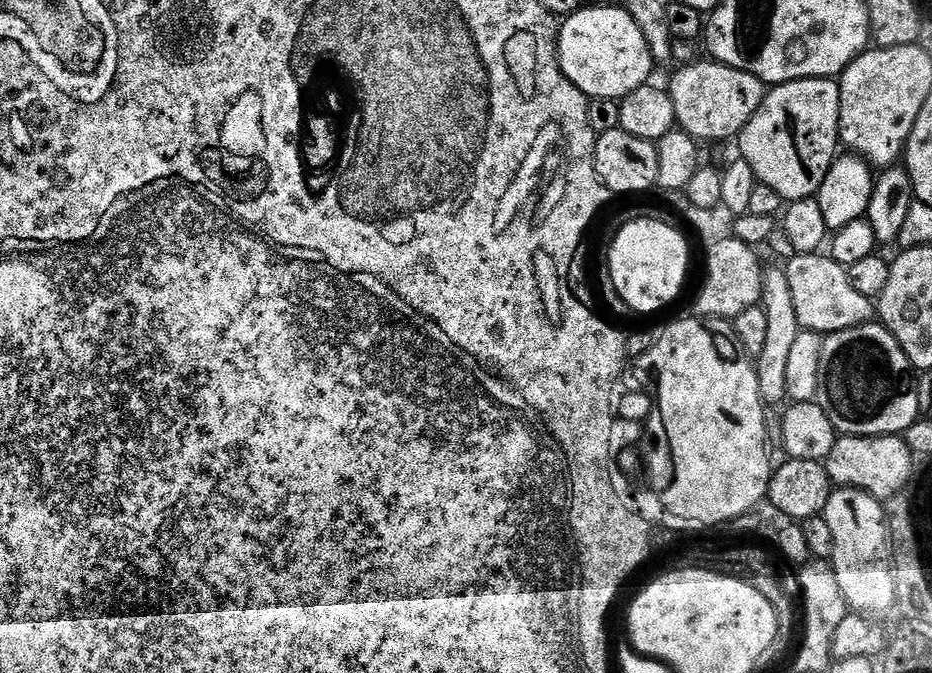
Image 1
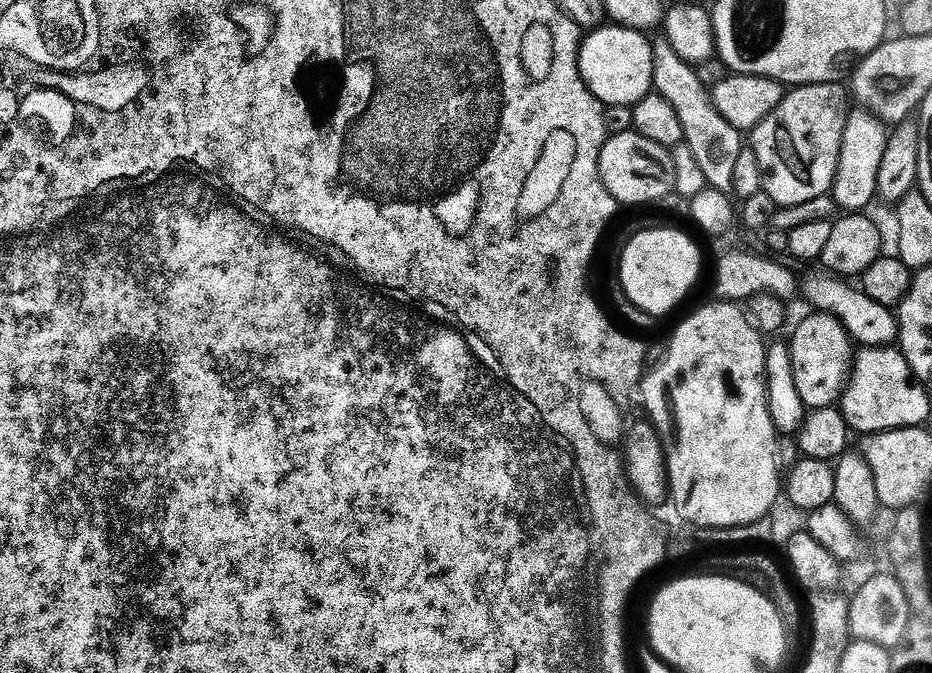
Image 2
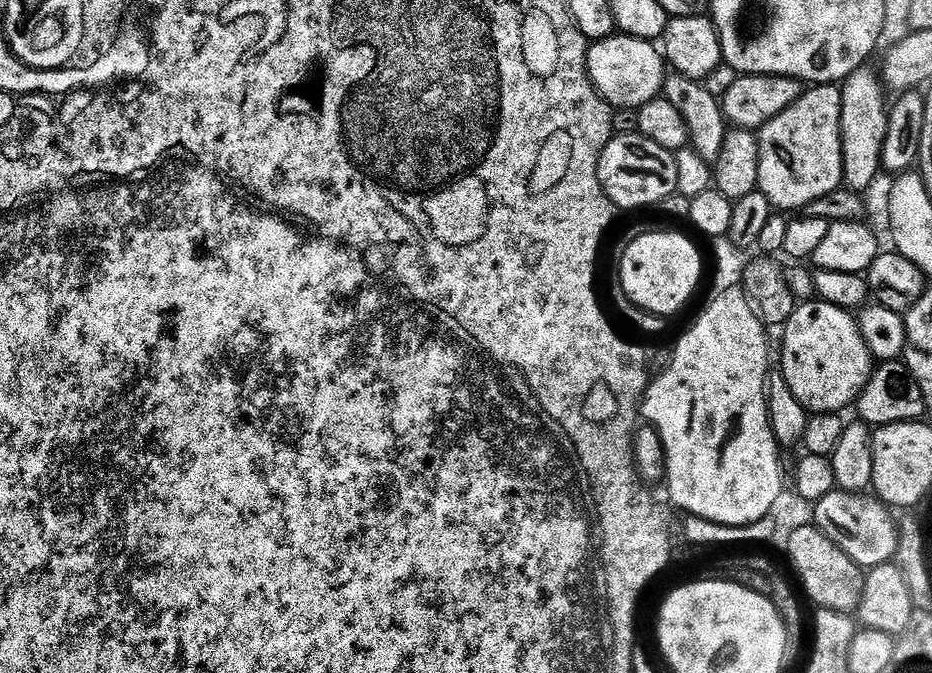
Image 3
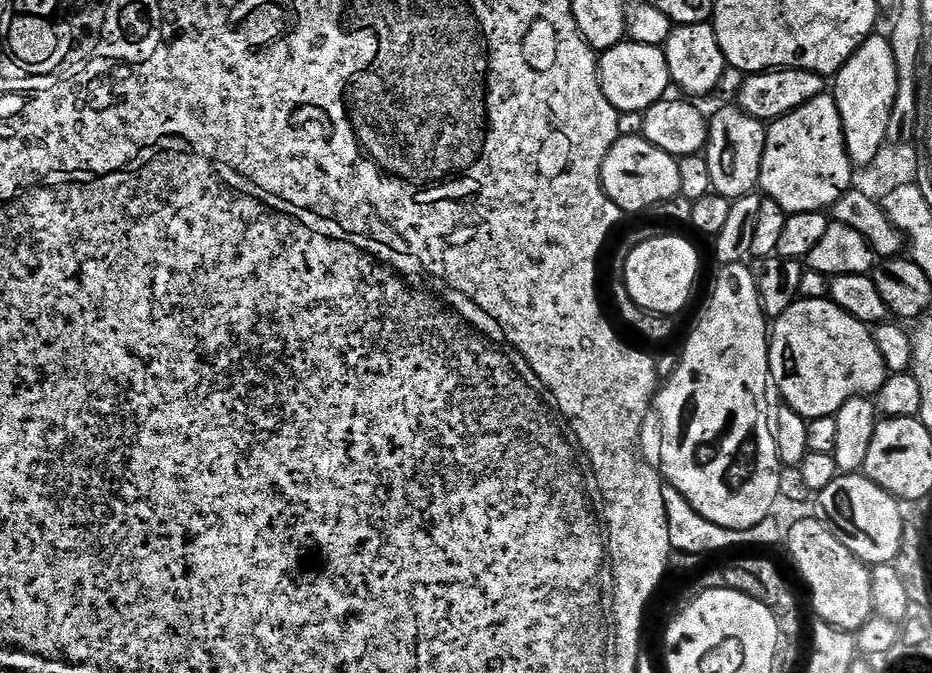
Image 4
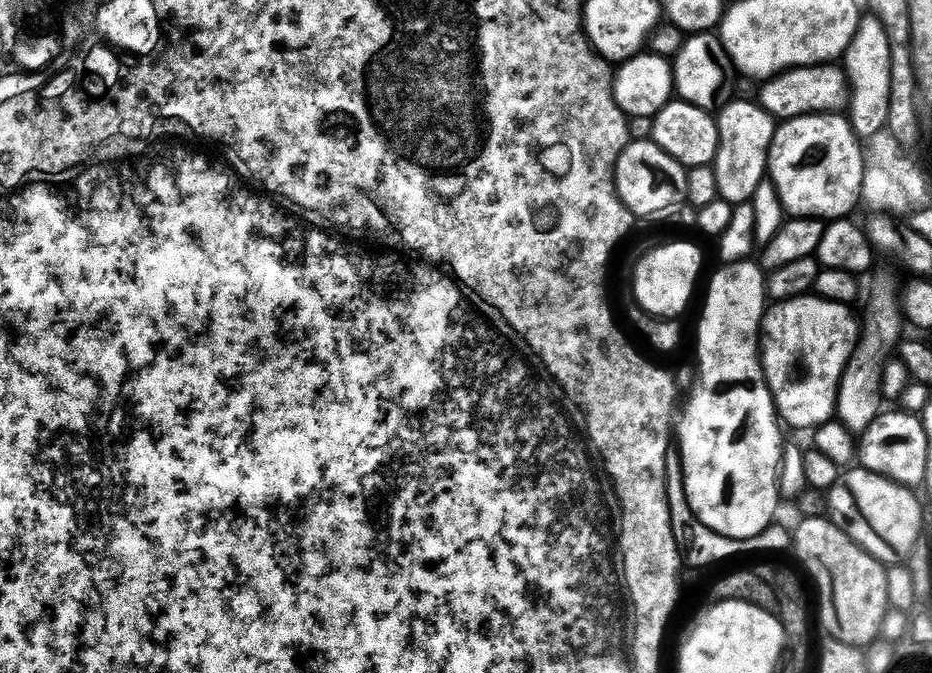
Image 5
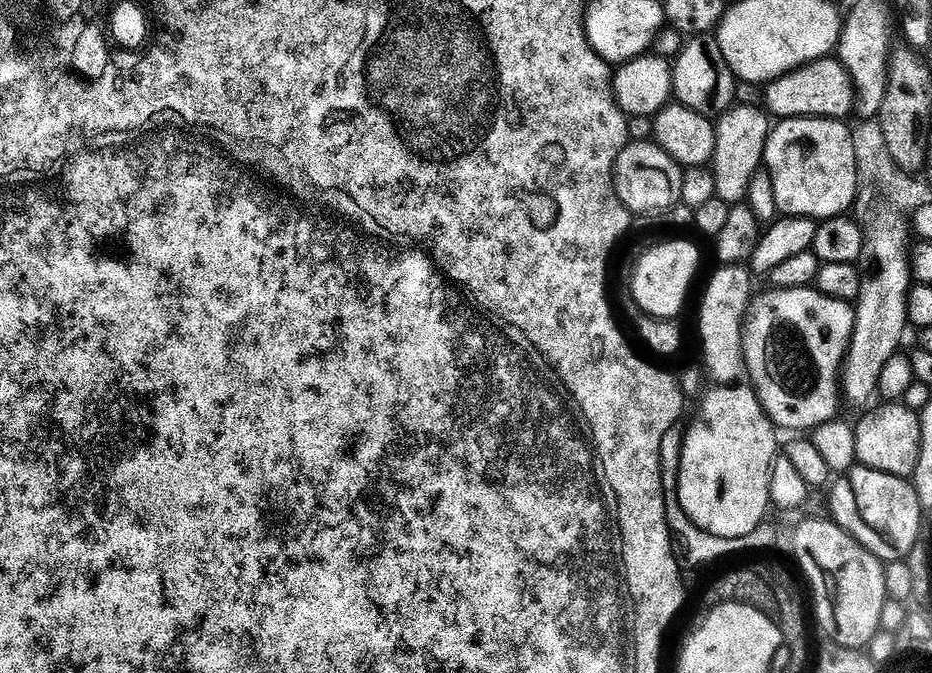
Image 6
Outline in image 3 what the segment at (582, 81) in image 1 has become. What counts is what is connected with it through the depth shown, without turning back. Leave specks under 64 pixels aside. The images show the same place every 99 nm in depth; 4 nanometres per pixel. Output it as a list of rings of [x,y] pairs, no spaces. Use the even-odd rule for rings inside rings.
[[[613,34],[605,40],[595,41],[588,49],[588,77],[601,98],[613,109],[640,109],[643,104],[661,95],[666,77],[666,60],[661,49],[653,41],[638,37]]]

